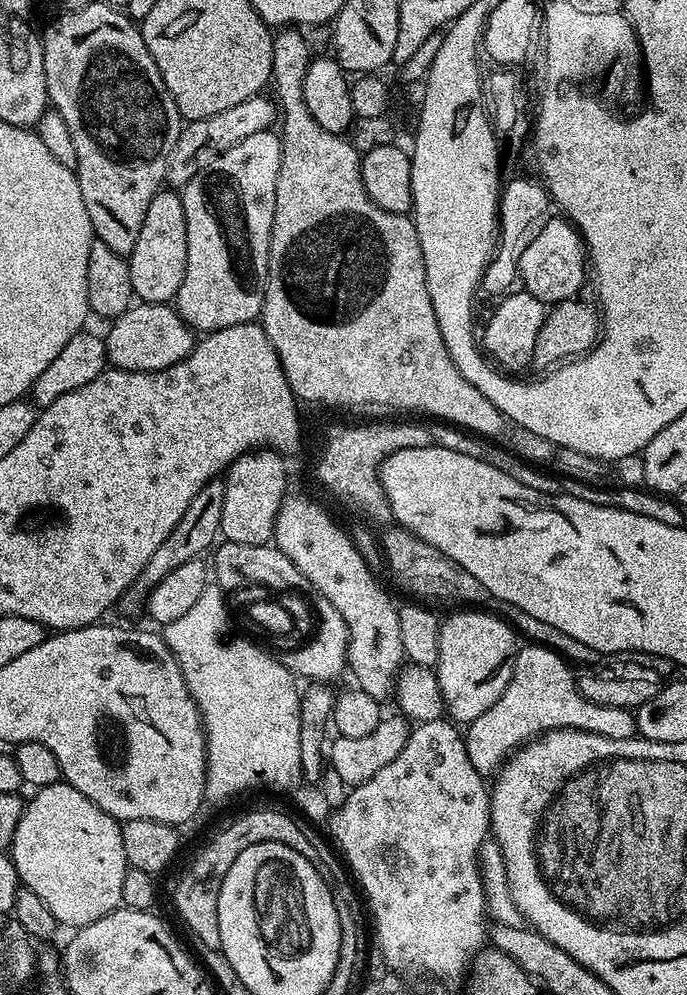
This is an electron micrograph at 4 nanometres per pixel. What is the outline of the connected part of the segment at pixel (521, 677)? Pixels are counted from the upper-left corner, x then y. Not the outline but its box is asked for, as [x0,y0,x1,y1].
[464,642,637,774]

